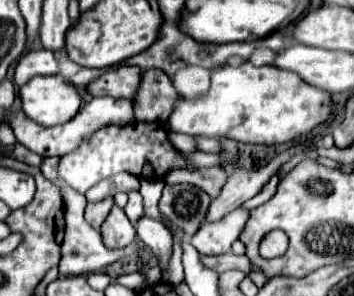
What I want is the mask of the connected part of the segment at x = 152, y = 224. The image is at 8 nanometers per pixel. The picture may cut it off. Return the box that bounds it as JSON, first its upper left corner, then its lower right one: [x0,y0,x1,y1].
[137,217,173,275]

